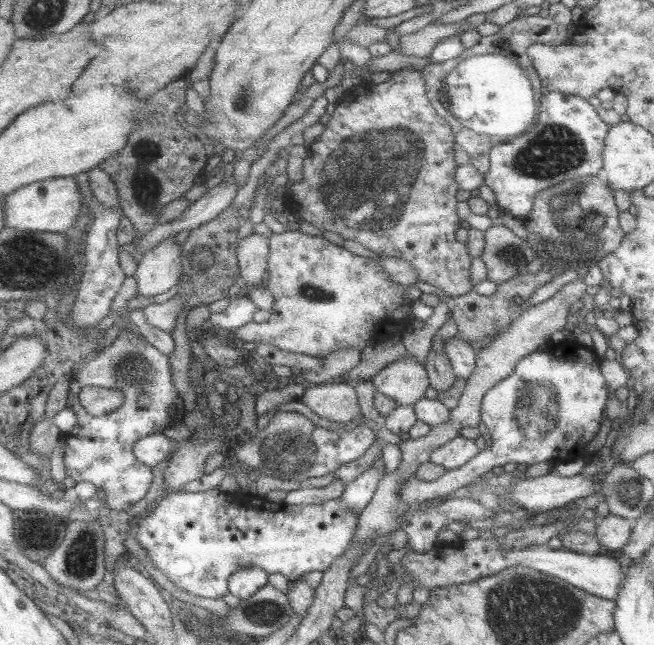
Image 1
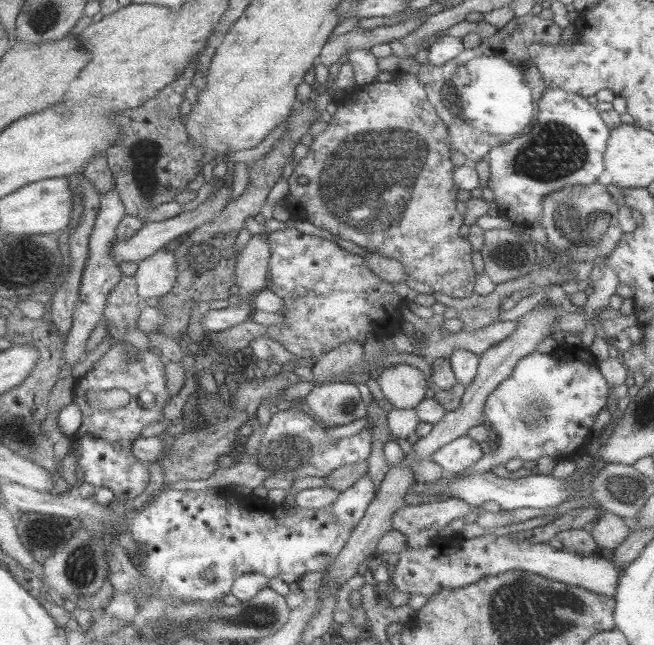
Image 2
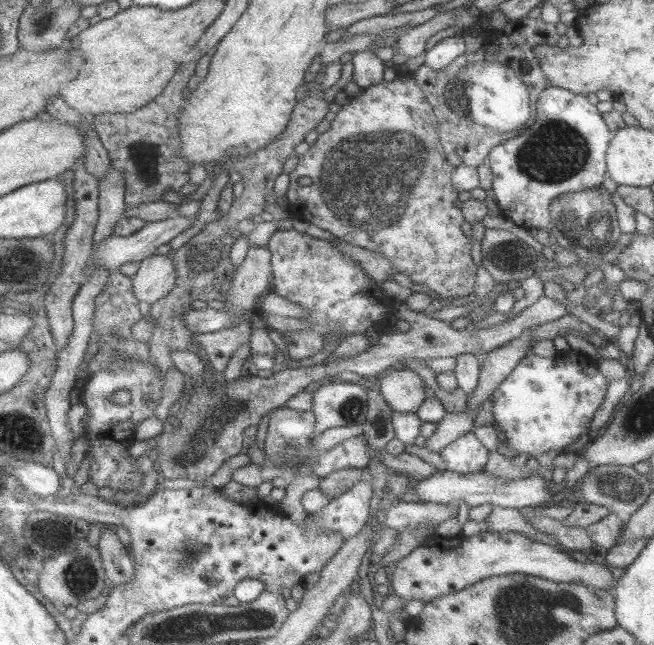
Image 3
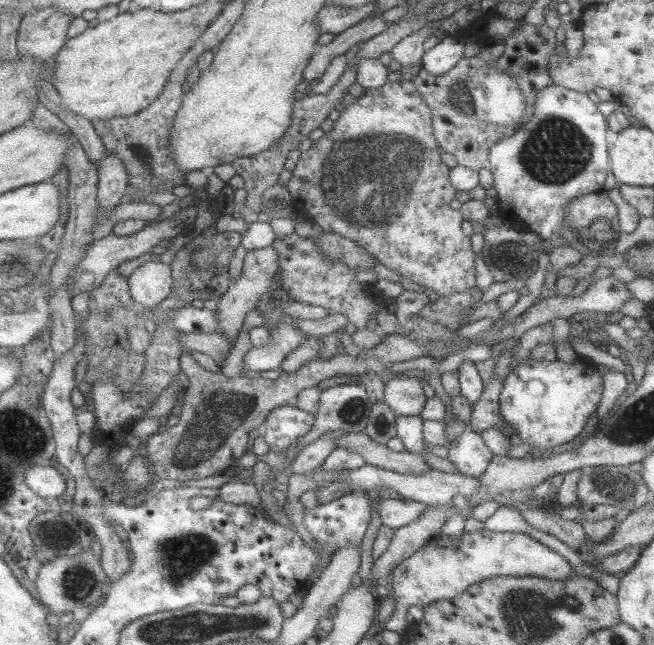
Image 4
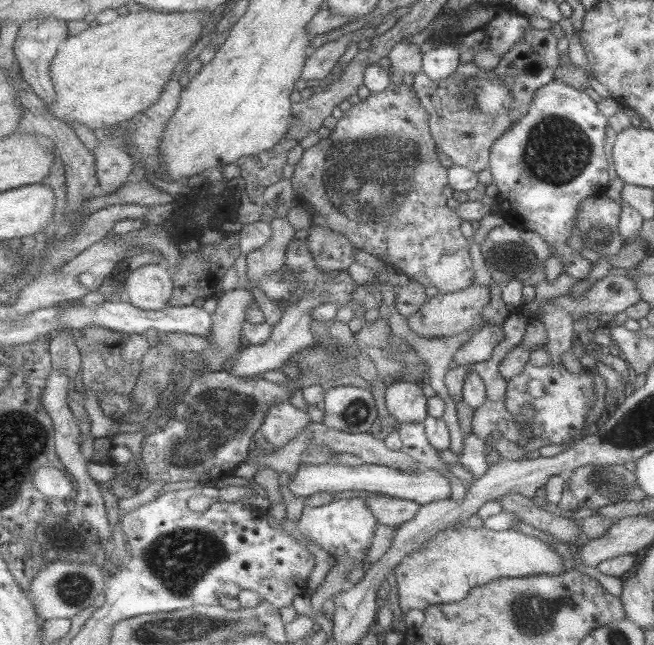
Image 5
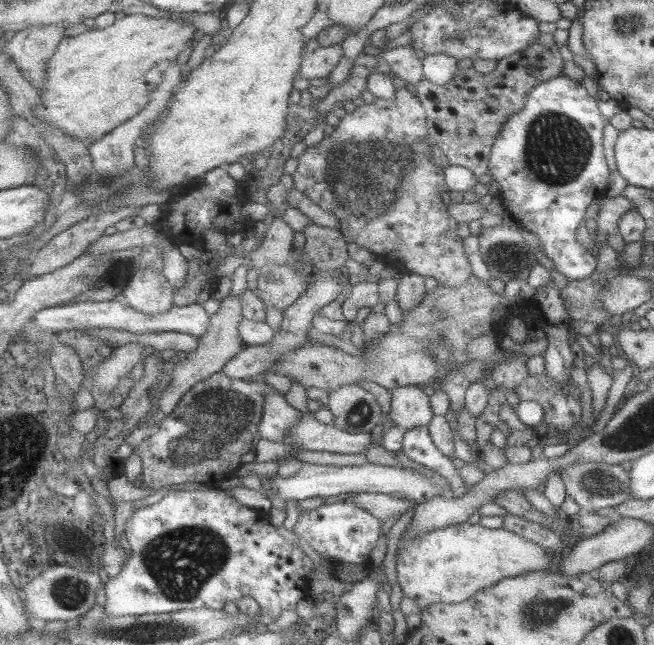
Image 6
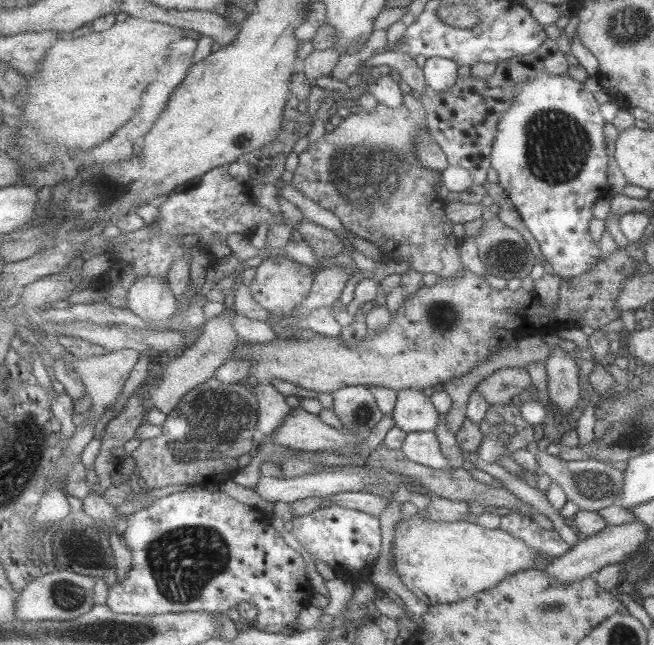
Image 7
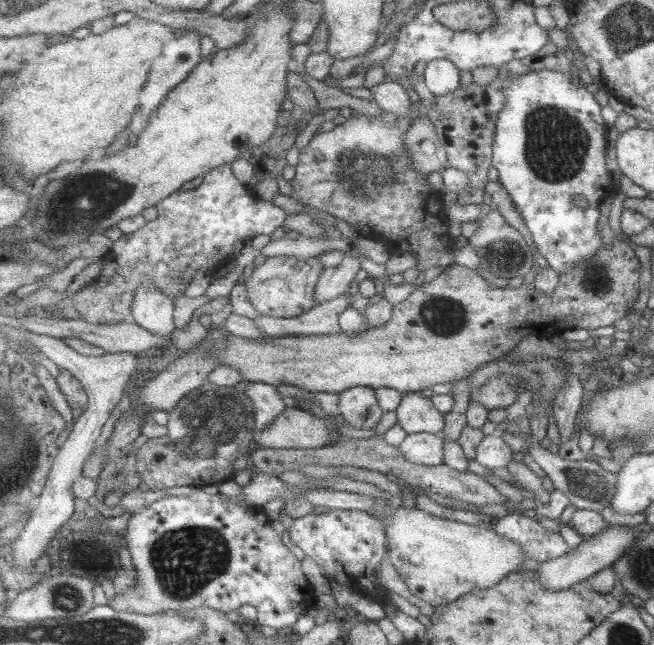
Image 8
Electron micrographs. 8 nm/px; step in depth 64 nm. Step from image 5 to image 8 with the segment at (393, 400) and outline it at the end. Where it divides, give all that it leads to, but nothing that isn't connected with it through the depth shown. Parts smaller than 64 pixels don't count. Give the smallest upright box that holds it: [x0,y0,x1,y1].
[397,393,447,434]

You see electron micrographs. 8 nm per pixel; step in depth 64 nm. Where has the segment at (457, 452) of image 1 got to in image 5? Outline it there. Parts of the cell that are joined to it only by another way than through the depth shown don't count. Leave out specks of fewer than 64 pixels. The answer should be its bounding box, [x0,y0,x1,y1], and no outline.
[453,433,492,478]

